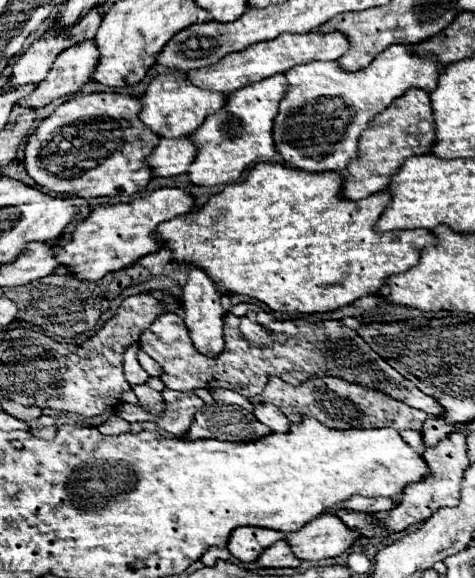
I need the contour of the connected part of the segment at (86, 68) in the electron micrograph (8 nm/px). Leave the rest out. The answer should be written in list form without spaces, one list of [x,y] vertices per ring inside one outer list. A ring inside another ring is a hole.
[[[84,40],[68,50],[62,50],[56,62],[52,64],[52,70],[48,72],[46,80],[40,82],[28,98],[24,98],[22,106],[40,108],[56,98],[78,94],[82,86],[90,82],[98,60],[100,50],[96,48],[94,40]]]

